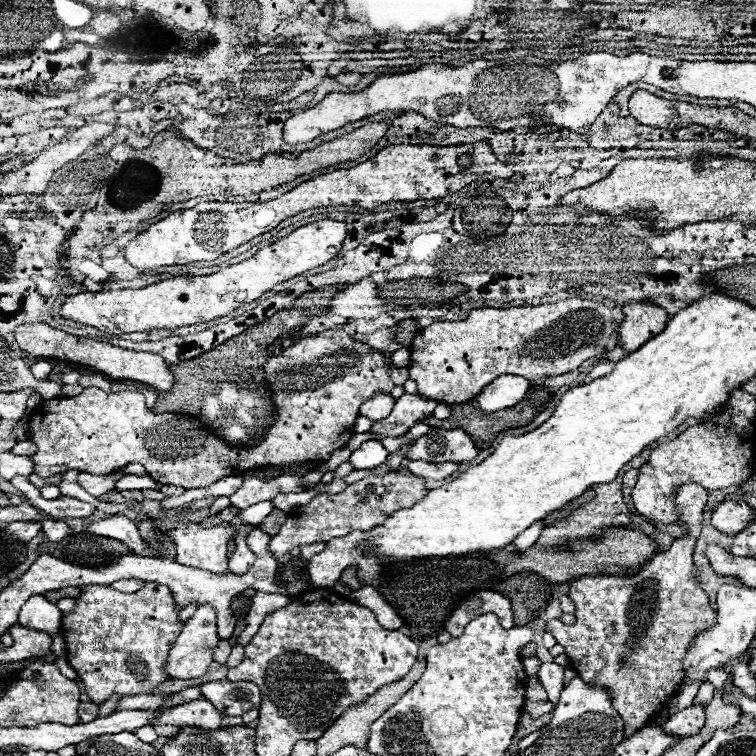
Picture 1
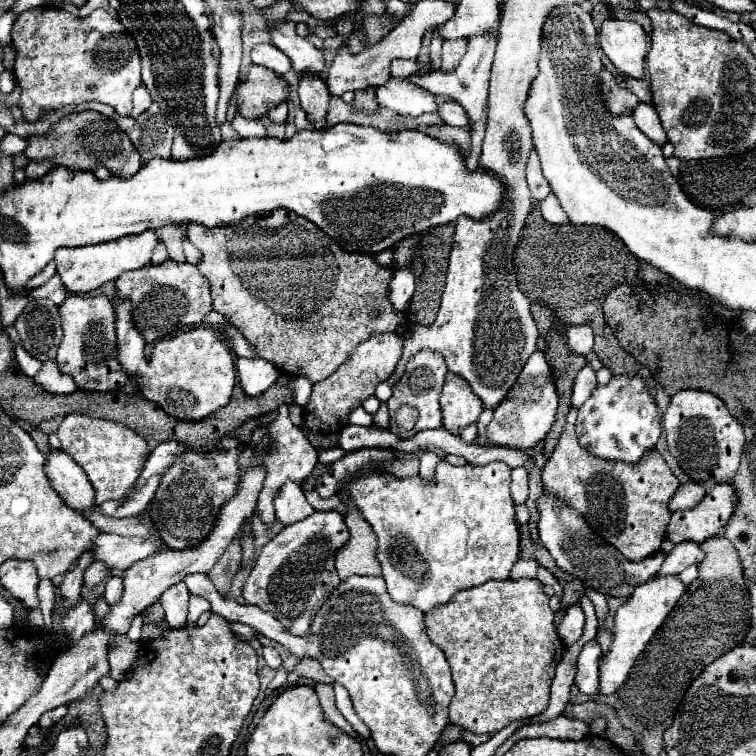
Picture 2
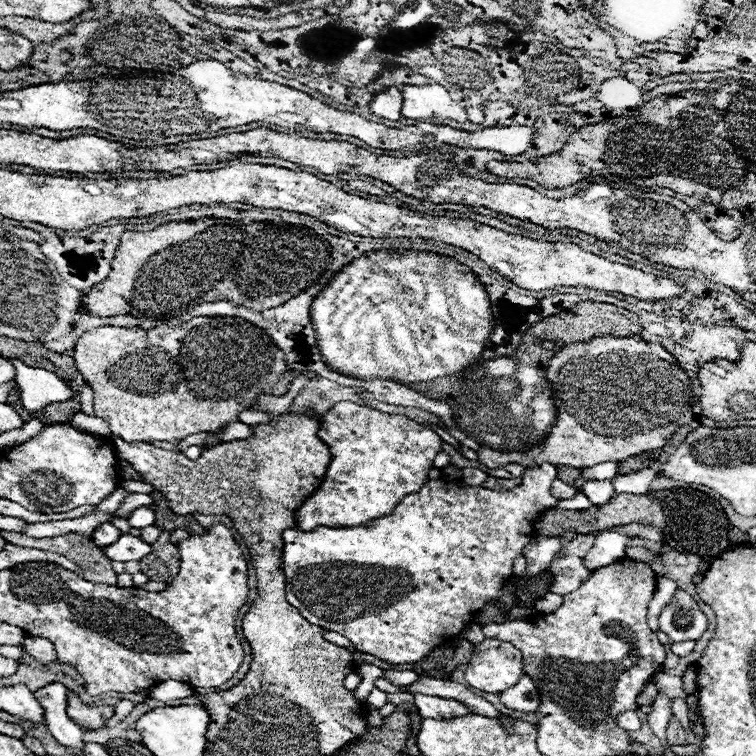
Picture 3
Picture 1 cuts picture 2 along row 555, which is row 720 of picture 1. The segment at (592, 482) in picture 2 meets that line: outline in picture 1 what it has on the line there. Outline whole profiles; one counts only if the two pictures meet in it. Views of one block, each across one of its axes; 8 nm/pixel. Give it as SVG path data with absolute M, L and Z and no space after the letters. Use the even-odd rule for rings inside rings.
M698 484L680 486L676 496L676 508L678 508L678 522L688 528L688 536L676 538L666 552L658 552L652 562L642 566L640 572L632 576L582 576L570 584L568 596L576 604L576 622L572 625L561 624L554 619L546 623L544 630L552 632L560 646L566 648L566 656L570 660L570 666L576 670L578 676L586 684L598 686L608 690L610 702L616 708L616 712L624 720L624 738L630 738L636 730L642 730L650 724L652 714L658 714L664 710L674 698L678 684L684 678L682 660L686 656L686 650L692 646L694 638L702 630L710 630L716 622L716 612L710 608L706 592L700 588L698 582L698 566L692 560L692 552L696 546L696 540L700 536L702 528L702 512L706 506L706 490Z

